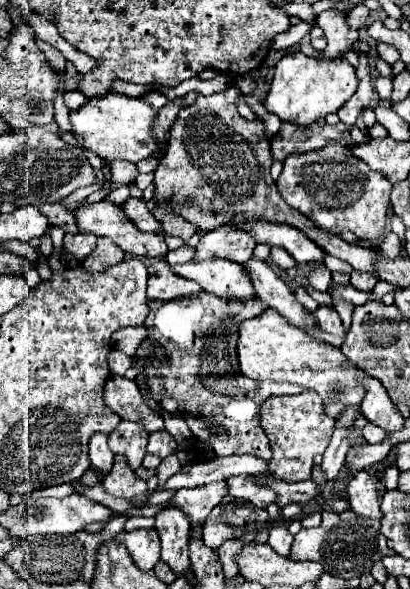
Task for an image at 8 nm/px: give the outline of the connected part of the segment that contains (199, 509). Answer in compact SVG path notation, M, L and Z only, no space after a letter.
M223 481L193 487L193 489L183 487L181 491L175 491L175 495L171 499L171 507L183 511L191 523L203 523L207 519L207 515L211 513L211 509L225 495L227 495L227 491L225 491Z

